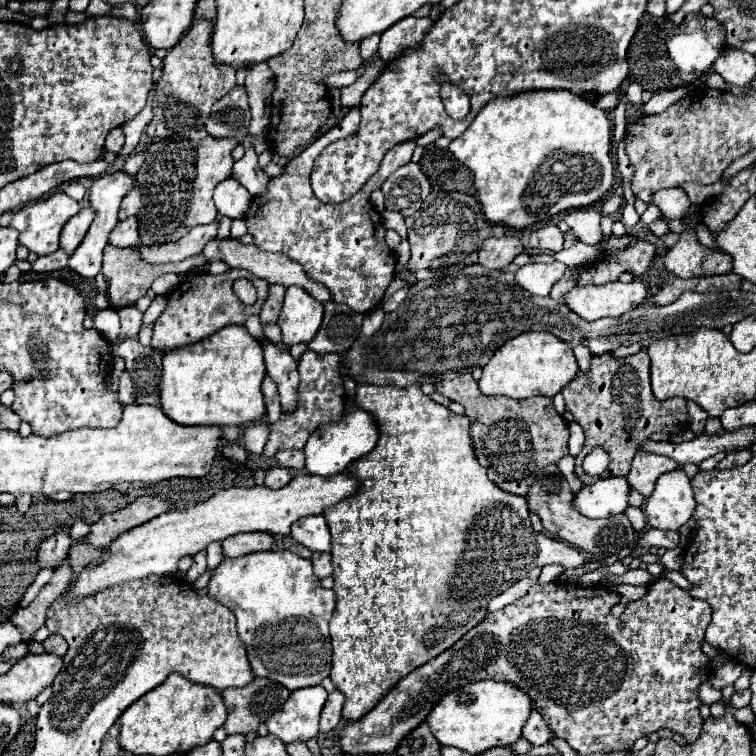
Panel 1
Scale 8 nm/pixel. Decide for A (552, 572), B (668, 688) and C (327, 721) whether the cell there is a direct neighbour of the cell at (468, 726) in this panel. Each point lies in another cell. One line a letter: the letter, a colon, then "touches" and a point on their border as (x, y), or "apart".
A: apart
B: touches (480, 680)
C: apart

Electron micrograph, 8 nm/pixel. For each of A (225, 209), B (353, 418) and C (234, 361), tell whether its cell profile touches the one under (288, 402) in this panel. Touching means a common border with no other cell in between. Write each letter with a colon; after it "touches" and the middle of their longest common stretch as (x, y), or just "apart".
A: apart
B: apart
C: touches (263, 356)

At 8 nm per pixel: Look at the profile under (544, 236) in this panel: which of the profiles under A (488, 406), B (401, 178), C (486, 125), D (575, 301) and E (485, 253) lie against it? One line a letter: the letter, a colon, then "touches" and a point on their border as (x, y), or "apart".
A: apart
B: apart
C: touches (533, 226)
D: apart
E: touches (522, 245)

